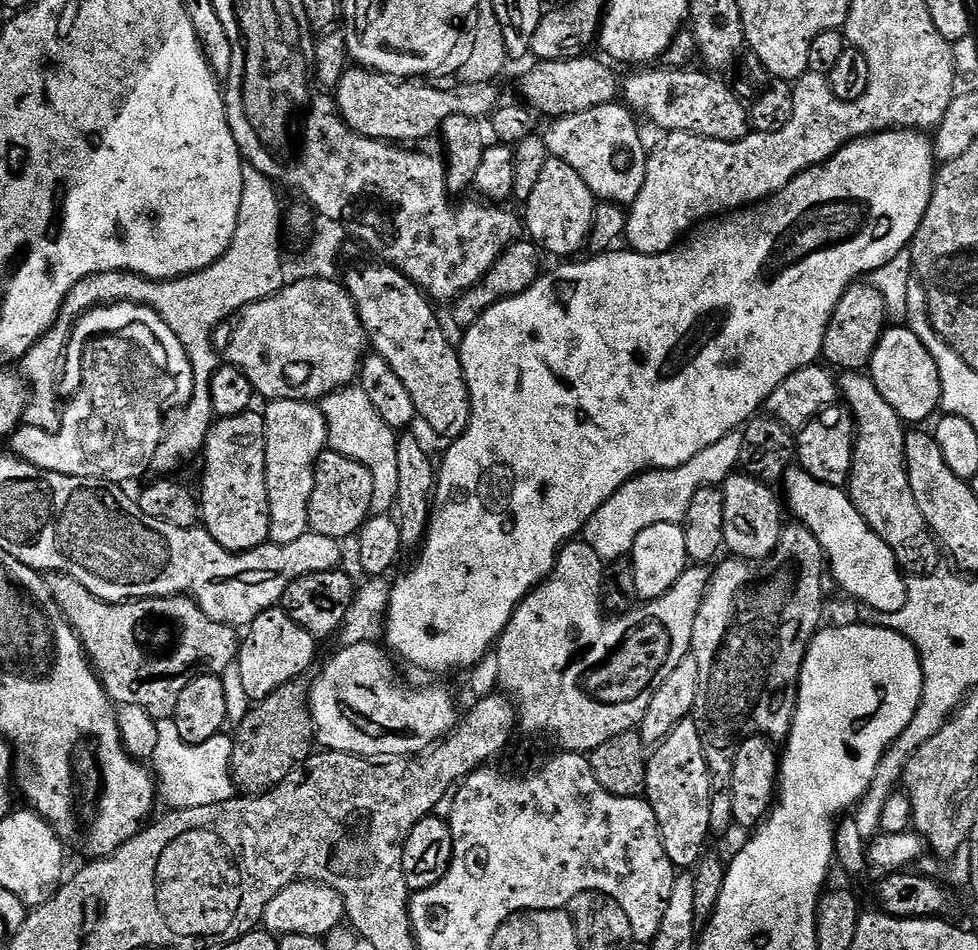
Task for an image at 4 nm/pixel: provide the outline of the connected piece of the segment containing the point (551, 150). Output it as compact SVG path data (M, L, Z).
M613 102L553 119L542 132L549 157L566 162L586 182L593 196L609 204L631 206L642 194L650 155L644 149L637 117L623 103Z

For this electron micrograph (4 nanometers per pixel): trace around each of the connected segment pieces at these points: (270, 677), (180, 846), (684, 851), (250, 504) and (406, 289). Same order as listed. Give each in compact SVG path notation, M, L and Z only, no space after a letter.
M281 607L264 611L248 626L248 636L241 641L236 667L249 701L259 702L290 680L303 677L311 666L318 642L308 631L302 630Z
M190 828L176 838L172 838L158 856L158 866L154 870L154 896L158 901L158 916L162 918L162 930L170 932L230 932L230 922L236 916L242 892L238 890L238 876L232 868L236 862L224 850L224 844L216 840L216 832L206 828Z
M692 719L678 722L678 726L670 730L668 737L651 749L647 757L643 791L648 805L654 810L666 858L670 858L670 862L678 870L695 869L700 857L709 847L708 836L712 832L712 779L706 766L706 754L702 754L702 738L698 738L698 726Z
M249 410L237 416L221 416L208 429L202 453L204 473L200 476L198 503L202 527L222 546L231 552L249 552L269 543L270 504L266 490L266 438L264 417L259 411Z
M364 264L361 268L352 268L342 276L342 283L348 289L358 318L368 335L371 351L383 358L398 376L410 394L411 401L414 402L417 417L421 421L424 419L425 426L434 435L441 436L444 442L457 440L466 430L472 413L470 394L457 345L446 342L446 334L442 334L442 326L436 317L437 309L430 303L429 297L395 268L376 264Z

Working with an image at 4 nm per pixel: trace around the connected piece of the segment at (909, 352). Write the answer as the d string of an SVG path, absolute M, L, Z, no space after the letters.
M892 326L885 331L872 355L870 375L882 398L886 398L890 406L894 406L905 425L920 426L923 425L920 424L923 420L928 420L933 415L932 420L937 415L942 394L938 366L930 350L922 346L922 342L907 326Z

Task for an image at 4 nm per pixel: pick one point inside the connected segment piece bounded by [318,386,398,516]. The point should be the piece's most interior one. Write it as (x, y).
(355, 429)

